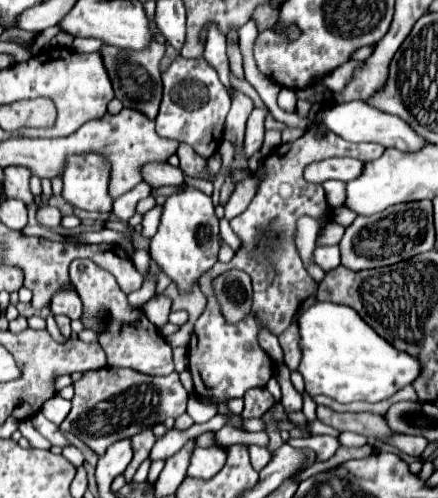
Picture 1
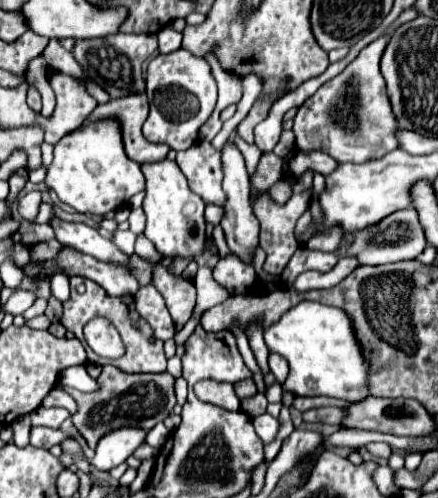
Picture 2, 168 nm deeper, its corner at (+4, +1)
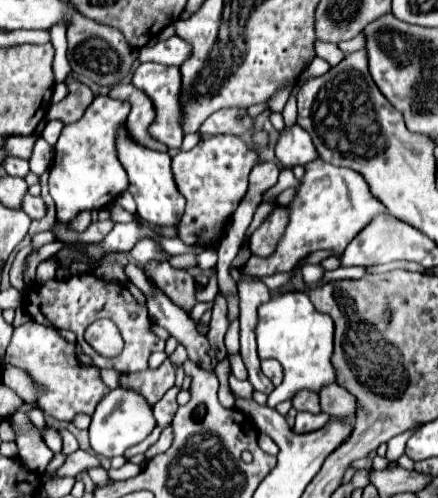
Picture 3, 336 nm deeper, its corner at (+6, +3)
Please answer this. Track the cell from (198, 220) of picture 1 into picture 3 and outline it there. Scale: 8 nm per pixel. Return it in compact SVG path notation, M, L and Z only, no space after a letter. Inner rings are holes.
M124 128L120 130L120 136L118 136L118 156L128 172L128 180L130 180L128 190L132 192L138 204L140 218L150 226L172 226L174 228L176 224L180 224L184 208L186 208L186 198L180 194L174 182L174 174L170 166L172 158L162 152L140 148L140 144L132 144L132 140L124 136Z

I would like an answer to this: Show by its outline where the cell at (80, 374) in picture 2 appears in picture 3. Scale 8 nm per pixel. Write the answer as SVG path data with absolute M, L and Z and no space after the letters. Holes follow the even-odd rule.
M114 388L110 390L100 404L96 406L96 412L92 414L92 422L90 422L90 446L98 456L106 456L106 458L114 458L114 456L124 456L124 452L134 446L140 444L156 426L156 420L152 416L150 406L146 404L146 400L142 396L138 396L132 390L126 388Z

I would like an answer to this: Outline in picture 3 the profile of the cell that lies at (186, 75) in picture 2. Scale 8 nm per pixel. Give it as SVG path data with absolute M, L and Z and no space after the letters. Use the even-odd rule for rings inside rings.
M144 62L136 68L132 84L136 88L140 88L154 104L156 110L156 118L150 124L148 132L154 140L166 144L168 148L180 148L182 146L182 138L184 138L184 130L182 130L182 102L180 102L180 94L182 94L182 74L178 66L164 66L164 64L156 64L156 62Z

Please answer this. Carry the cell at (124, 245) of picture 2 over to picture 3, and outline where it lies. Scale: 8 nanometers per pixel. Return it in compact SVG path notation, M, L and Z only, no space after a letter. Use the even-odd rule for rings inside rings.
M142 238L136 242L136 246L130 250L130 256L138 262L138 264L146 264L146 260L166 260L166 254L160 252L156 248L156 242L150 238Z

